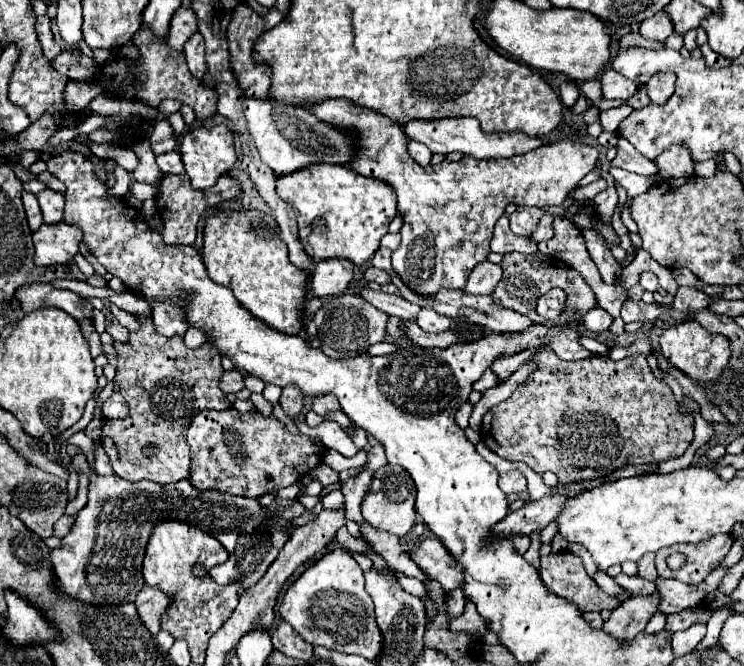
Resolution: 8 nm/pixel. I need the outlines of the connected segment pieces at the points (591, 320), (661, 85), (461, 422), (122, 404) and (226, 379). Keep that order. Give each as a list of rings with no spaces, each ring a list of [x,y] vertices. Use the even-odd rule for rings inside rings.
[[[592,308],[592,310],[588,310],[588,312],[584,314],[584,318],[582,318],[586,330],[592,332],[592,334],[606,332],[608,326],[612,324],[612,320],[614,320],[614,318],[612,318],[604,308]]]
[[[656,72],[646,82],[650,100],[656,104],[664,104],[664,100],[668,100],[674,94],[674,82],[676,82],[676,76],[672,76],[670,72]]]
[[[466,401],[458,408],[458,412],[455,414],[455,422],[463,430],[465,430],[469,425],[468,421],[472,410],[473,405]]]
[[[114,392],[108,400],[104,400],[102,402],[102,414],[104,414],[104,418],[114,418],[114,420],[122,420],[122,418],[126,418],[128,416],[128,404],[126,404],[126,400],[122,398],[122,394],[120,392]]]
[[[234,368],[234,370],[224,370],[224,376],[220,378],[220,390],[230,394],[238,392],[244,388],[244,376]]]

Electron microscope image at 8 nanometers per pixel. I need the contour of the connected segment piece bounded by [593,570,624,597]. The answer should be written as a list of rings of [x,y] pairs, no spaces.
[[[598,570],[593,578],[598,586],[610,596],[619,597],[624,591],[624,588],[619,586],[606,572]]]

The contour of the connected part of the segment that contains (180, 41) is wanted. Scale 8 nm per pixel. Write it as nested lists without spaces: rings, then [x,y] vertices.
[[[180,6],[176,10],[176,16],[172,16],[172,24],[170,24],[170,36],[168,36],[168,46],[174,50],[182,50],[186,40],[198,30],[198,20],[196,14],[190,8]]]

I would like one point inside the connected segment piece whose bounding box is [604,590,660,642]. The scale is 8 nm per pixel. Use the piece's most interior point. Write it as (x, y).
(631, 617)

